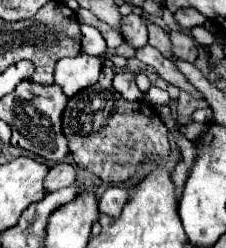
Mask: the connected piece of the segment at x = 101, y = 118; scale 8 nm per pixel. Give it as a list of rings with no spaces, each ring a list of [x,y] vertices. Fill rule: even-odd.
[[[104,67],[96,85],[68,99],[62,115],[62,131],[76,165],[88,169],[106,183],[120,183],[136,173],[138,163],[146,155],[168,155],[170,143],[168,127],[160,121],[156,111],[144,101],[124,99],[112,87],[112,75],[114,69]]]

